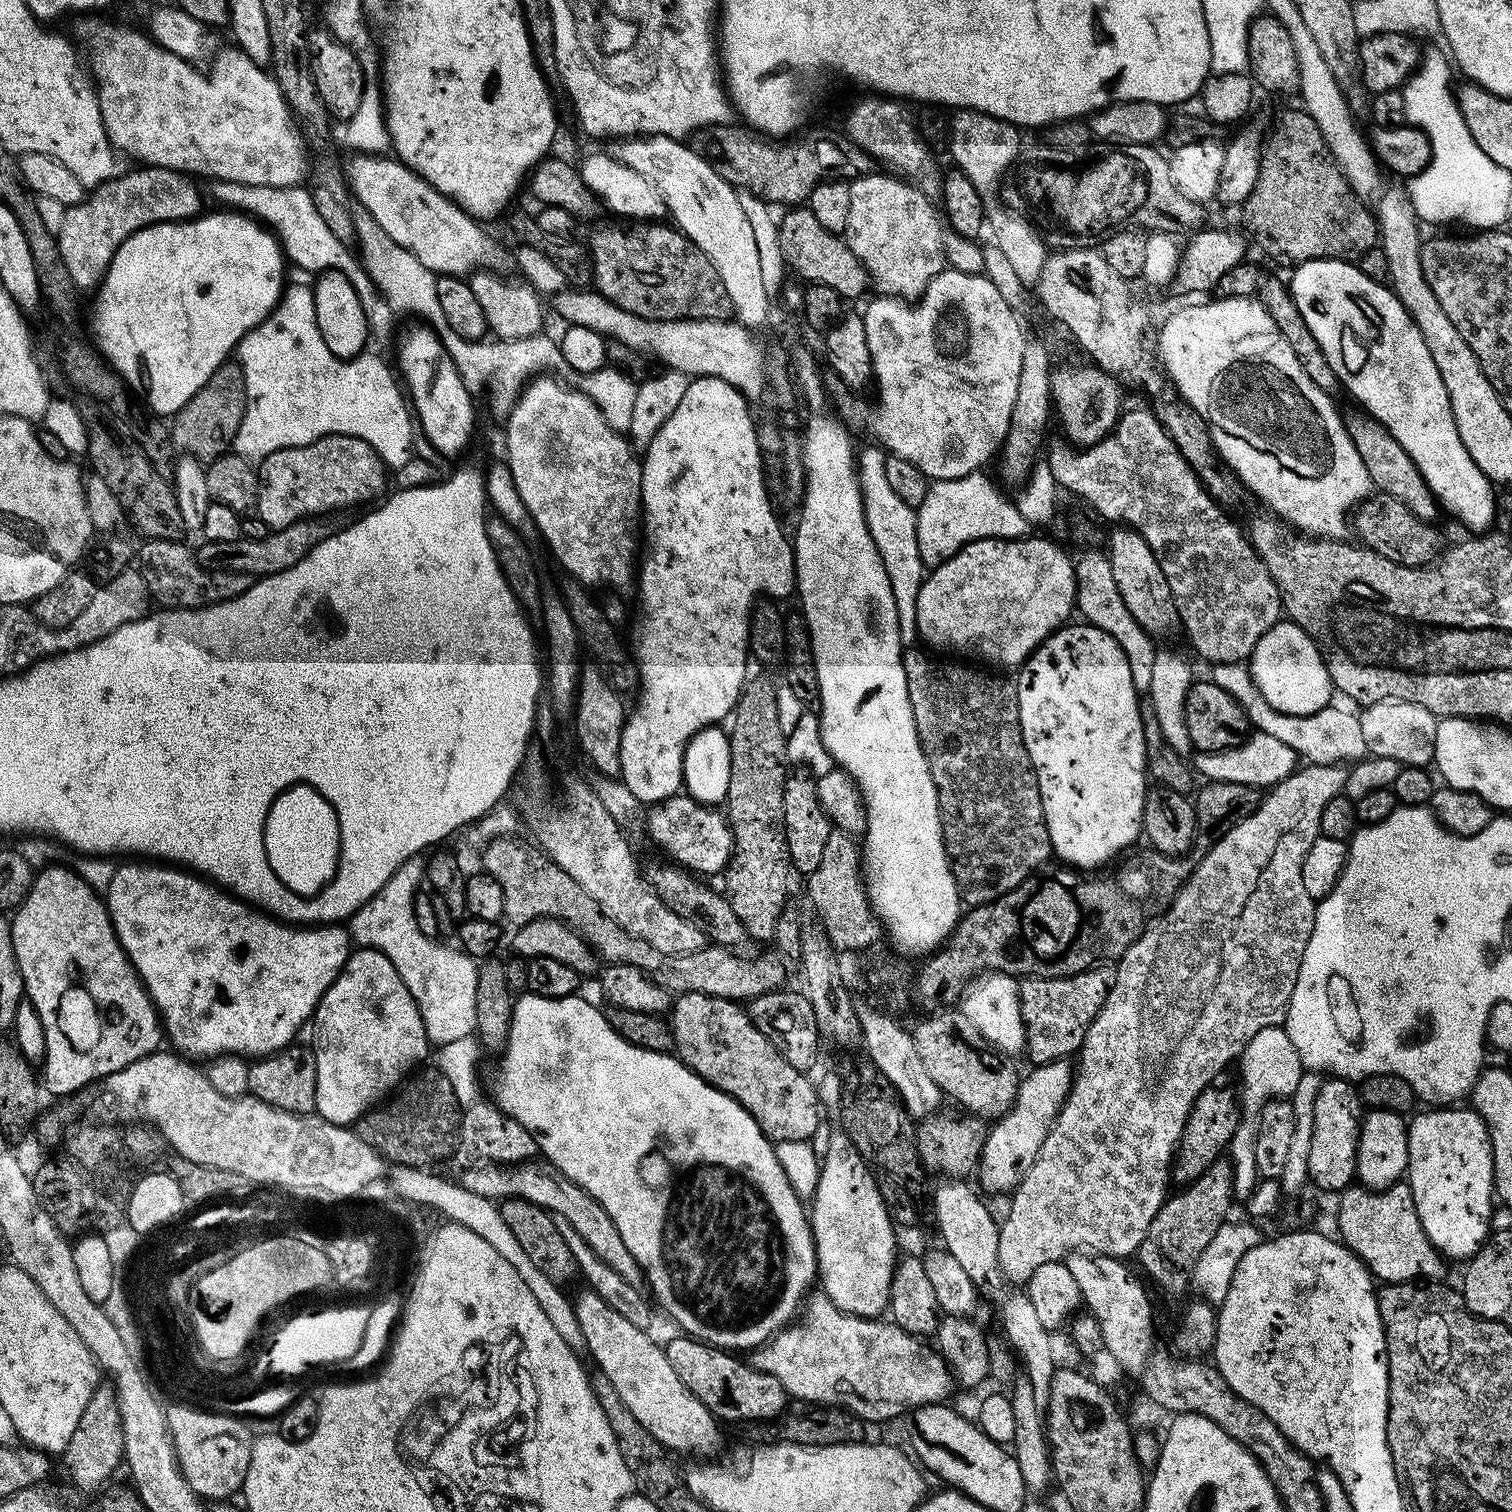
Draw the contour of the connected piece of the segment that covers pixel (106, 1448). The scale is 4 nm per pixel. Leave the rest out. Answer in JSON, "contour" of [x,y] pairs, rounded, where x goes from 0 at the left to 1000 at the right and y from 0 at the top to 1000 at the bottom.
{"contour":[[[67,915],[62,919],[60,927],[57,927],[57,933],[54,933],[54,938],[52,938],[52,943],[49,943],[49,948],[46,948],[46,954],[41,961],[41,966],[45,970],[45,976],[48,981],[54,986],[58,987],[60,984],[66,984],[77,974],[77,970],[80,970],[82,966],[82,949],[81,948],[81,938],[79,929],[77,928],[77,919],[73,915]]]}

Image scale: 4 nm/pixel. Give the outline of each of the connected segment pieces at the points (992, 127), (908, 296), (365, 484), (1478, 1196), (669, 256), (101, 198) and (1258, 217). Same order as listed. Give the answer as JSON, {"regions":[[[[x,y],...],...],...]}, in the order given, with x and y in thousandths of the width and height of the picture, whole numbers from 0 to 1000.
{"regions":[[[[636,71],[630,73],[629,76],[626,85],[626,96],[627,95],[628,99],[630,100],[630,106],[632,108],[630,109],[638,114],[642,120],[644,120],[644,126],[647,126],[651,132],[655,153],[656,151],[657,155],[659,155],[657,163],[663,165],[663,168],[665,168],[678,189],[684,189],[688,185],[689,176],[693,173],[694,165],[679,142],[667,138],[663,132],[663,122],[668,112],[673,108],[671,106],[675,101],[675,88],[671,82],[667,82],[644,71]]],[[[590,115],[579,116],[563,120],[562,147],[557,155],[562,165],[565,165],[565,171],[574,179],[576,190],[580,190],[581,195],[605,200],[616,185],[625,179],[626,151],[620,136],[618,138],[618,134],[608,124]]],[[[226,287],[184,298],[175,302],[171,312],[173,317],[168,339],[178,351],[185,351],[198,344],[212,343],[224,336],[233,336],[248,328],[253,329],[257,314],[251,301],[242,292]]],[[[952,731],[949,734],[942,734],[944,735],[937,735],[933,739],[935,741],[931,741],[930,782],[934,788],[940,813],[943,813],[950,827],[958,834],[968,835],[985,819],[988,784],[987,756],[983,742],[973,732],[966,732],[968,731]]],[[[406,147],[400,151],[394,151],[392,157],[388,159],[388,163],[392,168],[392,184],[394,192],[400,196],[406,202],[414,205],[427,212],[480,212],[483,212],[485,204],[483,200],[483,194],[480,194],[480,189],[478,189],[478,184],[475,179],[464,168],[452,153],[446,150],[437,148],[439,147]]],[[[93,110],[91,112],[91,114],[87,114],[85,116],[80,115],[75,119],[71,119],[69,122],[65,122],[56,129],[54,135],[42,138],[41,149],[36,154],[37,159],[38,160],[38,165],[41,168],[41,173],[51,191],[63,191],[69,185],[69,182],[71,181],[71,177],[74,175],[78,163],[81,163],[81,160],[83,160],[83,157],[86,157],[91,152],[98,151],[100,148],[110,148],[114,146],[126,146],[133,142],[132,127],[126,122],[126,120],[128,121],[126,118],[112,111]]],[[[862,73],[849,74],[844,79],[844,85],[835,93],[833,99],[832,120],[827,131],[821,136],[825,155],[831,158],[831,161],[841,172],[847,175],[856,176],[865,172],[891,172],[899,173],[903,165],[911,163],[911,146],[901,132],[897,130],[893,120],[884,109],[881,100],[874,91],[874,86]]]]}

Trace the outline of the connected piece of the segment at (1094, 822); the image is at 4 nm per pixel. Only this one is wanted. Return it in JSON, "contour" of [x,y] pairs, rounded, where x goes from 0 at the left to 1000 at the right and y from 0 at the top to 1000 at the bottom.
{"contour":[[[714,411],[702,414],[677,437],[671,448],[672,458],[673,459],[673,472],[676,478],[676,488],[679,491],[679,496],[683,502],[683,506],[687,514],[687,520],[689,525],[689,536],[692,541],[692,546],[694,549],[694,557],[696,564],[702,566],[704,572],[712,575],[725,575],[727,571],[733,571],[740,563],[743,563],[751,555],[755,555],[757,546],[757,528],[758,526],[758,493],[755,483],[755,461],[750,454],[750,448],[747,446],[747,438],[742,430],[742,427],[734,419],[725,415],[723,413]]]}

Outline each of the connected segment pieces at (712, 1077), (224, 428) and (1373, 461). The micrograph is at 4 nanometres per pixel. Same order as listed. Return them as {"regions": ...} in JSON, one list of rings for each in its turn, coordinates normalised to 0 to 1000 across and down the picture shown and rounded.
{"regions":[[[[450,656],[446,659],[443,667],[443,677],[446,689],[446,698],[455,707],[464,712],[467,716],[475,722],[480,723],[485,729],[488,729],[501,742],[504,750],[511,755],[530,755],[536,755],[537,751],[542,746],[542,726],[540,718],[534,715],[535,712],[531,709],[525,708],[517,697],[508,688],[507,684],[499,679],[494,669],[487,662],[475,660],[470,657],[461,656]]],[[[149,240],[139,249],[136,255],[131,258],[131,261],[113,276],[114,297],[123,302],[129,302],[133,306],[140,306],[149,301],[154,296],[156,285],[161,276],[162,267],[161,247],[155,240]]],[[[901,271],[897,272],[888,273],[889,284],[890,287],[893,287],[893,292],[896,292],[896,298],[898,298],[898,303],[901,303],[901,306],[903,308],[903,313],[906,313],[908,323],[919,329],[925,329],[925,332],[927,332],[927,335],[930,335],[933,340],[945,345],[949,345],[949,341],[953,341],[954,337],[949,327],[940,316],[938,308],[935,308],[933,300],[927,298],[925,290],[922,290],[922,287],[917,284],[917,282],[912,280]]]]}

